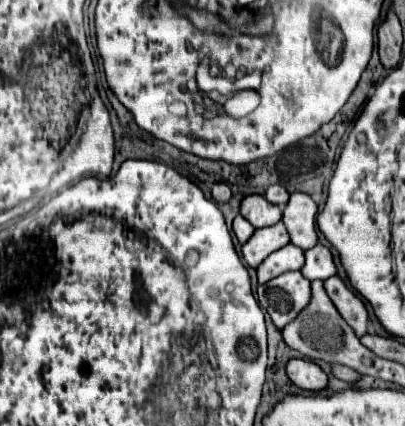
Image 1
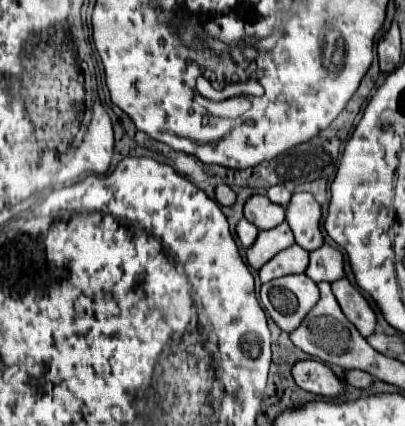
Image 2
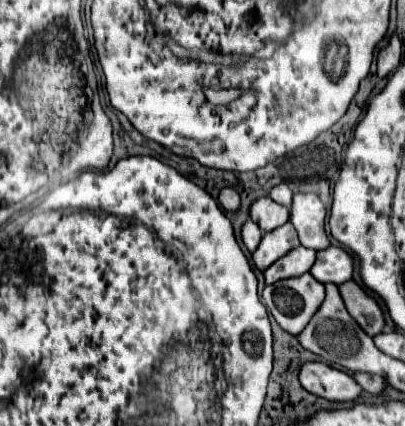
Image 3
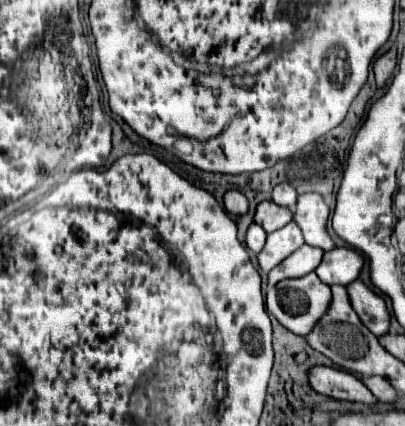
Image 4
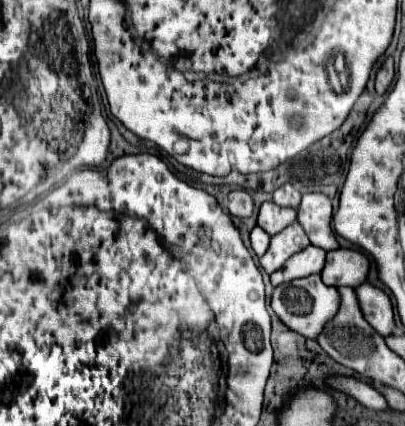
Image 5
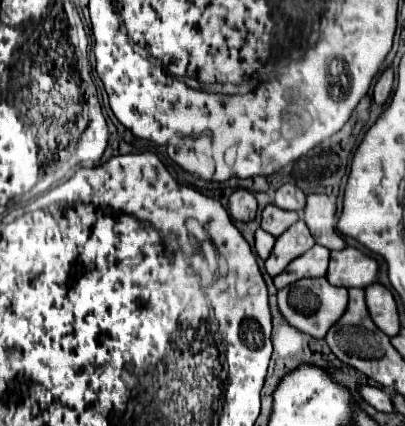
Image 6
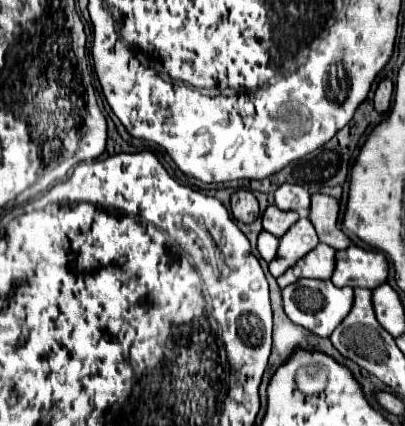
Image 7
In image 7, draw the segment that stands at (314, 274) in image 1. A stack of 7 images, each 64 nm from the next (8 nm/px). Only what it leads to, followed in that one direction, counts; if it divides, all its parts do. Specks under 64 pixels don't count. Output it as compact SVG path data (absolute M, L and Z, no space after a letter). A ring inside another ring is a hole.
M350 246L336 252L336 272L332 282L336 286L352 288L378 288L388 280L388 260L382 252L364 250L360 246Z

